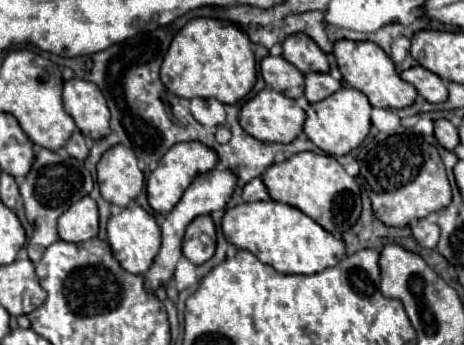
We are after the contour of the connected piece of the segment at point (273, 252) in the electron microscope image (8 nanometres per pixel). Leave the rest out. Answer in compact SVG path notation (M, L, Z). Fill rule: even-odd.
M275 200L227 208L221 228L229 244L253 252L263 264L275 268L279 274L317 274L345 258L343 240L337 240L325 228L317 226L317 222L301 210Z

